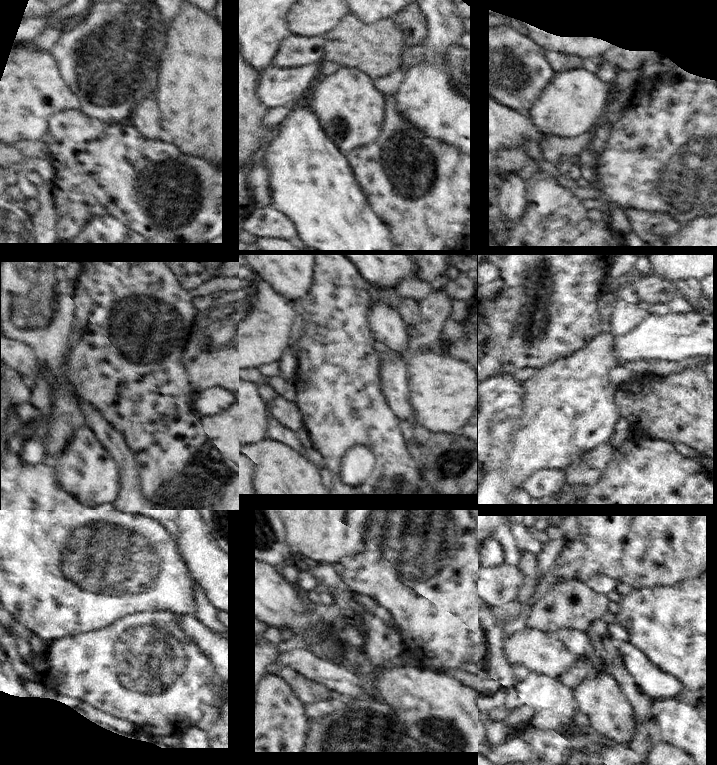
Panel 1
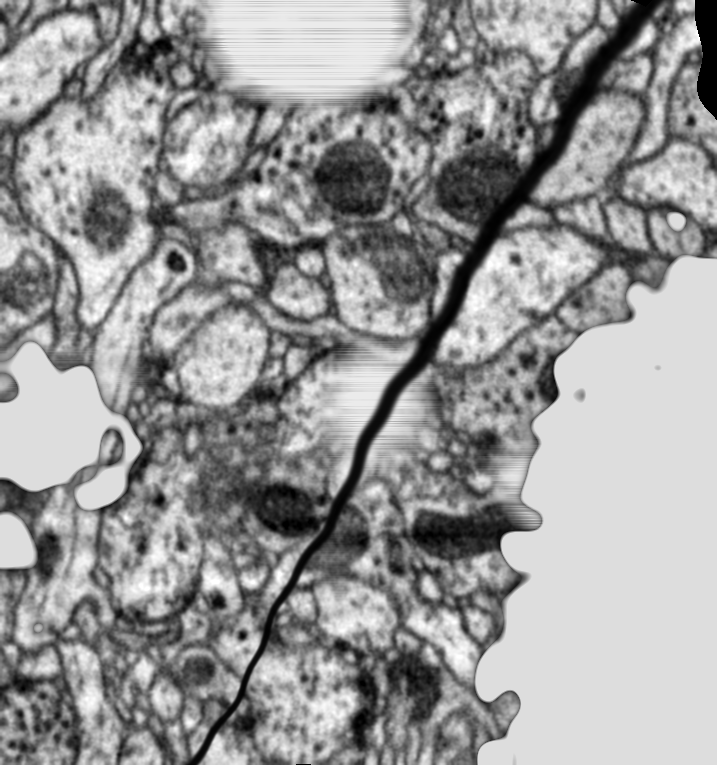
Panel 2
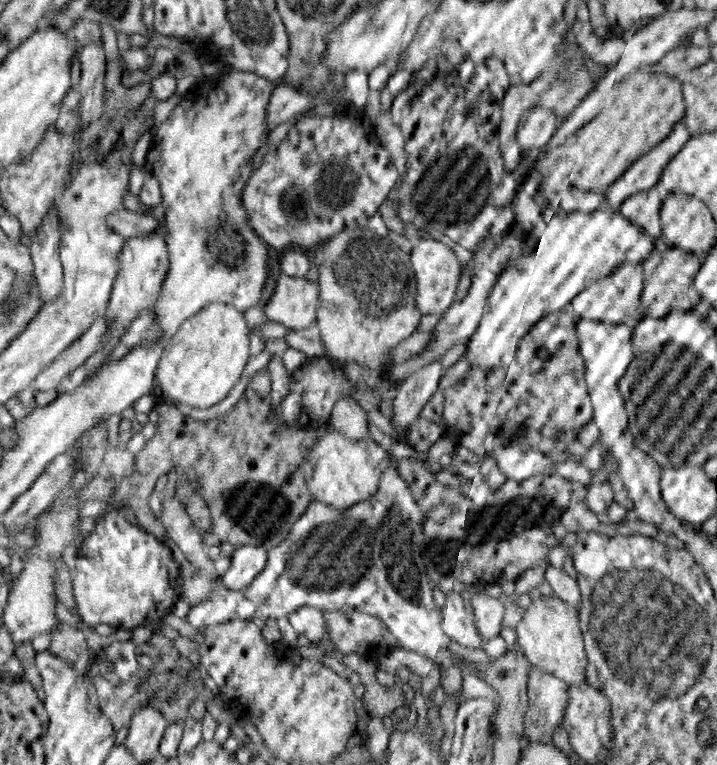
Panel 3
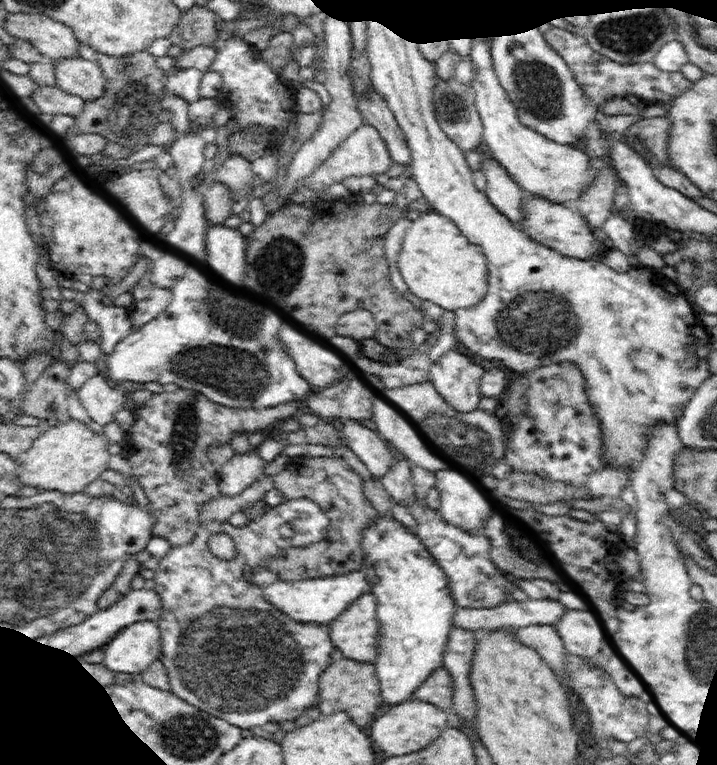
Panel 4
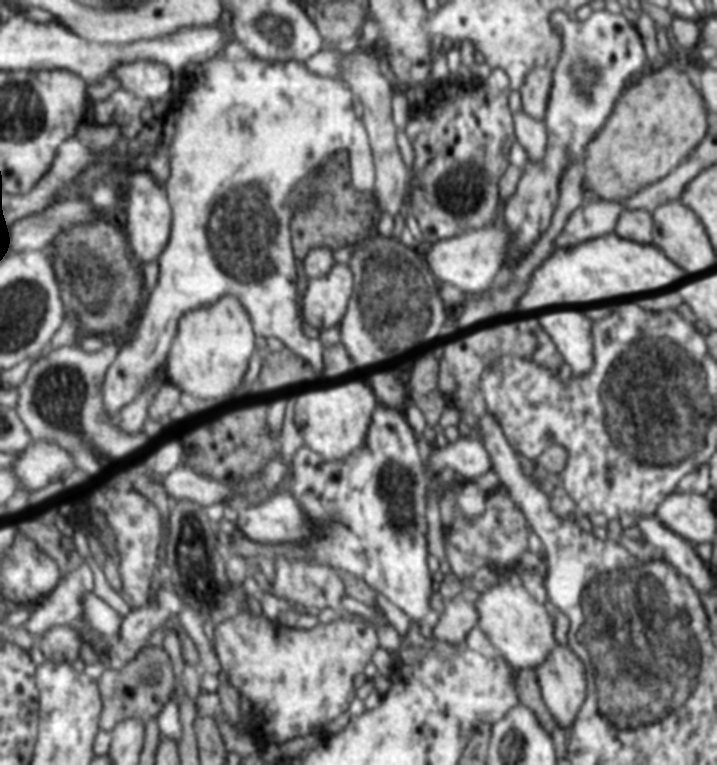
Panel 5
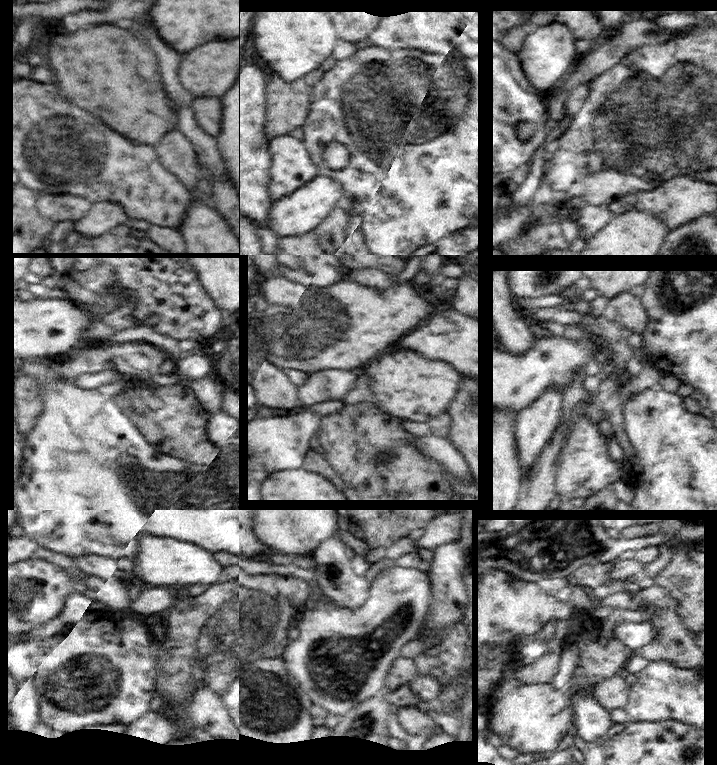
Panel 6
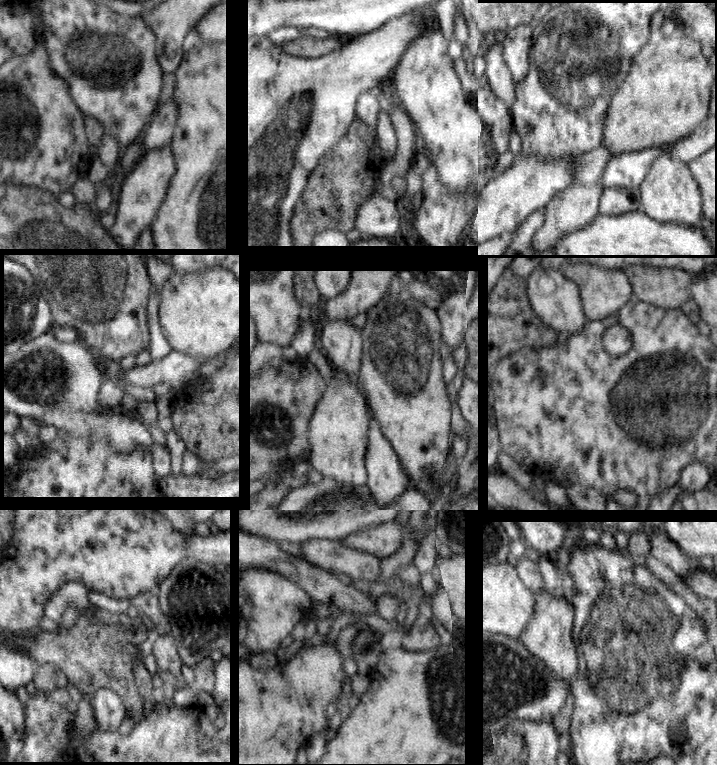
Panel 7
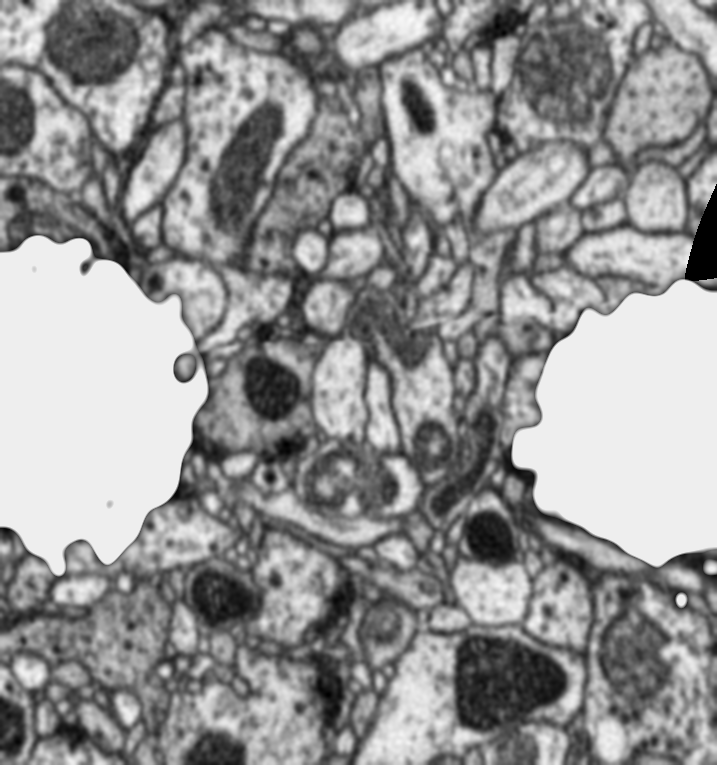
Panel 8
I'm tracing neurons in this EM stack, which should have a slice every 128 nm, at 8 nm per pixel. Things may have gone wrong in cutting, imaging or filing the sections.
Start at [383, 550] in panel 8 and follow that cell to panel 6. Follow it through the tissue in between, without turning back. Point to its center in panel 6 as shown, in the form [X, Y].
[536, 425]

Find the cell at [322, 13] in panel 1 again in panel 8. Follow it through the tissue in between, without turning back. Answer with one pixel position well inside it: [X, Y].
[657, 199]

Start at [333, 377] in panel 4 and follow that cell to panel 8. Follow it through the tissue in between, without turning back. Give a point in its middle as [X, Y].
[339, 406]

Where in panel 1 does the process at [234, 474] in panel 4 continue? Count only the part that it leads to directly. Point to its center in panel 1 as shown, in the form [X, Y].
[512, 197]

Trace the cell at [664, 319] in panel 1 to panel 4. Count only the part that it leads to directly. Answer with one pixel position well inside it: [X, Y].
[217, 335]

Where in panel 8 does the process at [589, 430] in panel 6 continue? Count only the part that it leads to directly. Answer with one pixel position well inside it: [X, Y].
[307, 593]

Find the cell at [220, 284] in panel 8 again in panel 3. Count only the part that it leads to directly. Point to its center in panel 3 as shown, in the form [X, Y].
[202, 364]

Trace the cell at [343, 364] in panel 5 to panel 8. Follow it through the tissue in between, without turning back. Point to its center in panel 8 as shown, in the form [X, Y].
[327, 301]

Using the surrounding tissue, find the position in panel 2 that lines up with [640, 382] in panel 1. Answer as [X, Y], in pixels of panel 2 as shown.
[425, 660]

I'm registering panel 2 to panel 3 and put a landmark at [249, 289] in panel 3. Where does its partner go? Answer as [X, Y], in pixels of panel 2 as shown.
[266, 282]

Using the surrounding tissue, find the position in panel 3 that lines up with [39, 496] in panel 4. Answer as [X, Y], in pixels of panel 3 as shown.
[582, 640]

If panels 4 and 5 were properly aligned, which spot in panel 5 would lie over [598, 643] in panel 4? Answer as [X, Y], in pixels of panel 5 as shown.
[547, 86]

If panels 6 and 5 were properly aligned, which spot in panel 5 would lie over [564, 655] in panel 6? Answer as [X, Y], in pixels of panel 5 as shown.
[91, 597]

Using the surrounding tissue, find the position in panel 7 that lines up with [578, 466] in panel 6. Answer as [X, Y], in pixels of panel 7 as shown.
[275, 598]

